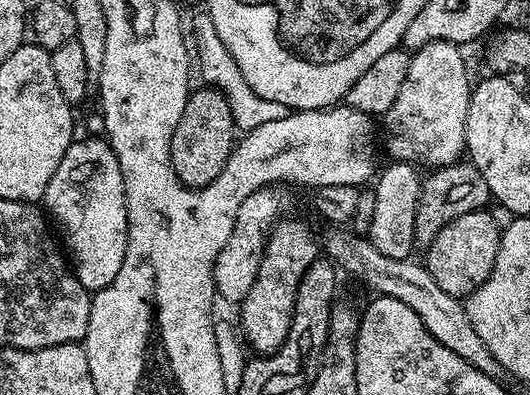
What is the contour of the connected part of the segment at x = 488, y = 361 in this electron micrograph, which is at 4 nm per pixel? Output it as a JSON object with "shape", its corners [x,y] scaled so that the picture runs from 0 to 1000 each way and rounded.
{"shape":[[[625,567],[606,592],[606,633],[615,651],[632,666],[642,686],[657,684],[674,704],[681,704],[709,747],[725,754],[747,754],[757,770],[772,770],[787,800],[794,800],[794,820],[809,830],[809,841],[840,881],[862,891],[870,911],[892,922],[915,952],[942,957],[951,944],[949,924],[915,881],[915,861],[900,851],[900,830],[885,813],[885,790],[868,757],[857,754],[847,739],[836,737],[825,709],[808,689],[796,661],[783,663],[775,653],[745,653],[715,633],[700,615],[698,600],[672,592],[668,582],[647,567]]]}

